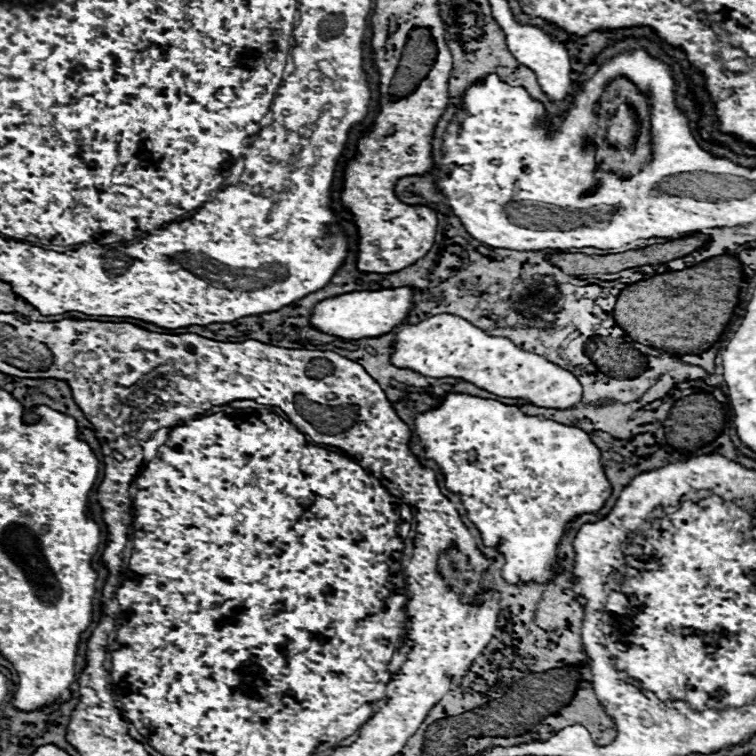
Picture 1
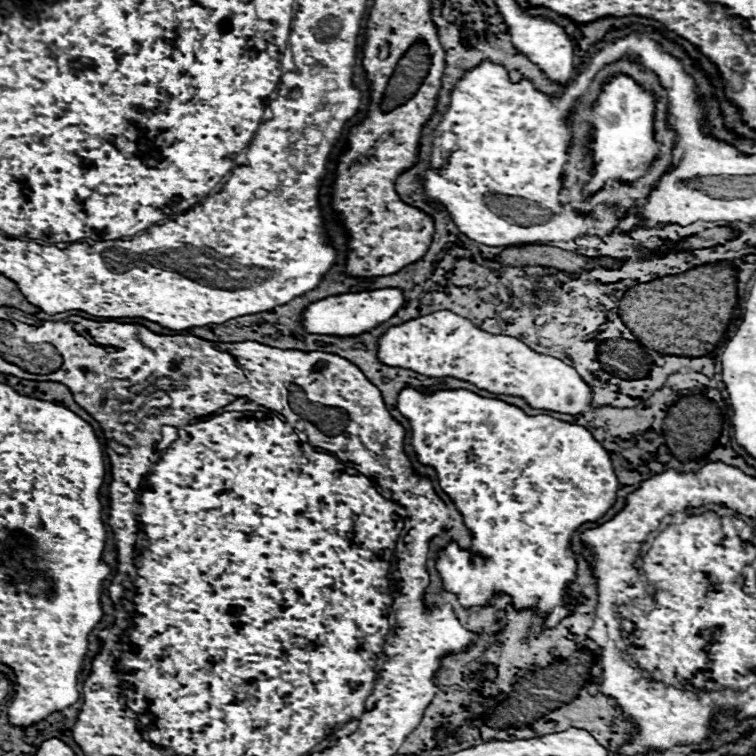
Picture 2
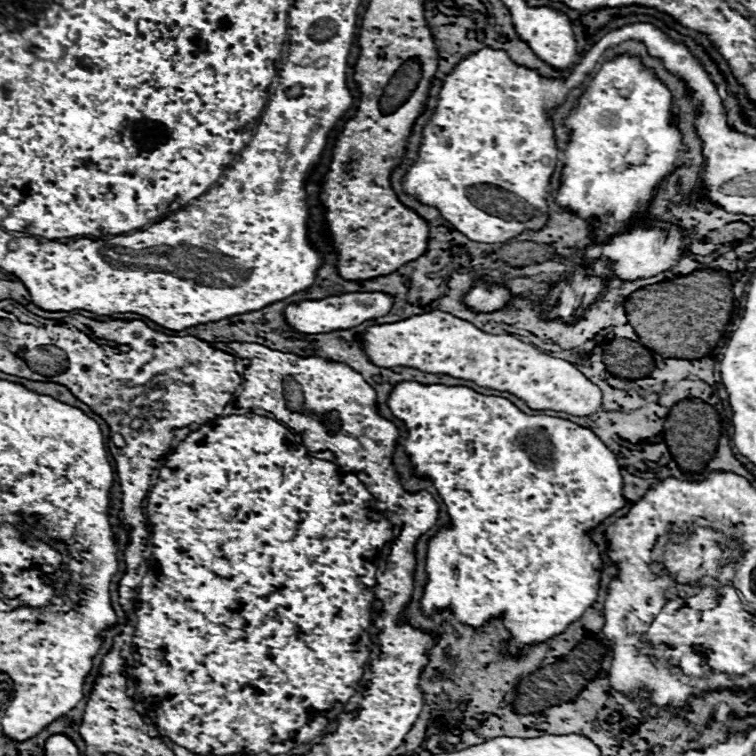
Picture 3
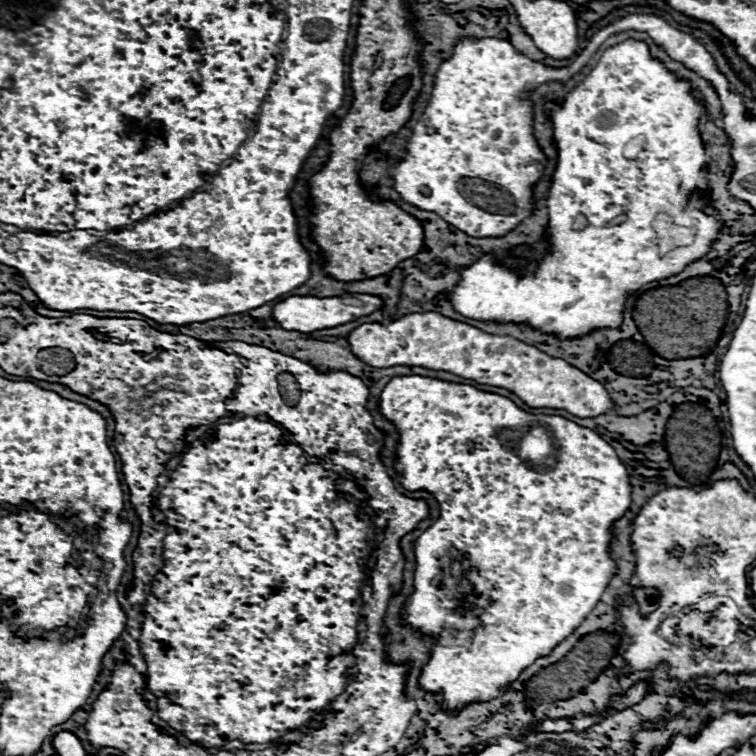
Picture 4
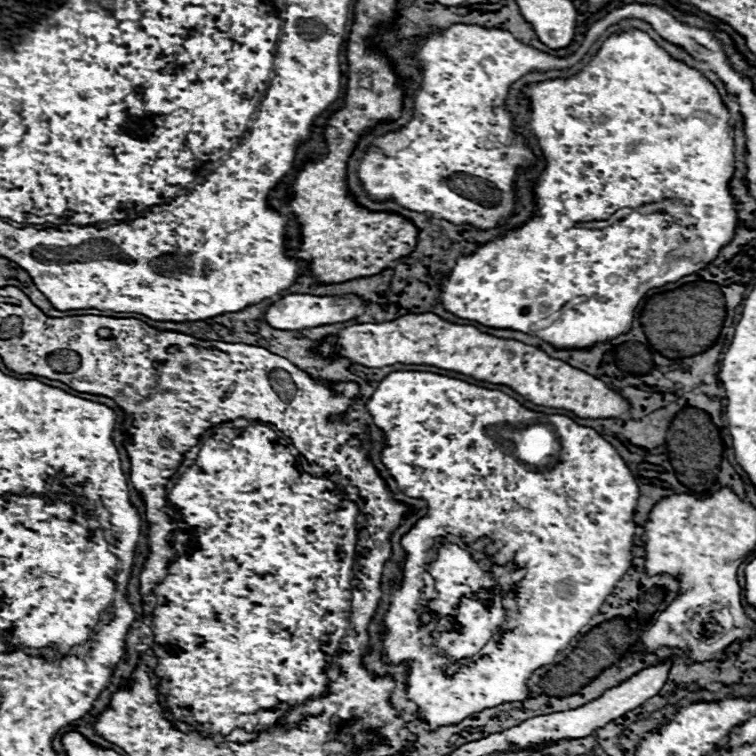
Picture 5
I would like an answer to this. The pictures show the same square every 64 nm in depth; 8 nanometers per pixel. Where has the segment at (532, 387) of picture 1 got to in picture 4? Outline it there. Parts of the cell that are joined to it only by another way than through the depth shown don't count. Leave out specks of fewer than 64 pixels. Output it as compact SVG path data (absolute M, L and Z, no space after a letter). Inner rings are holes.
M438 312L408 314L392 324L362 324L352 330L350 348L356 356L360 356L360 360L374 368L410 364L428 370L444 370L476 380L478 384L506 388L530 408L564 408L574 416L592 418L606 414L612 406L606 388L566 360L552 358L536 346L524 344L512 336L486 334Z

